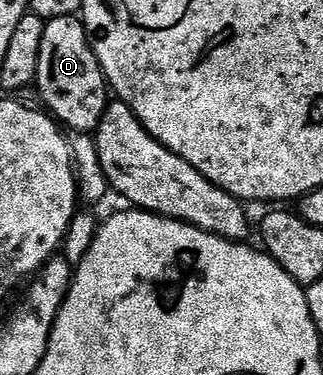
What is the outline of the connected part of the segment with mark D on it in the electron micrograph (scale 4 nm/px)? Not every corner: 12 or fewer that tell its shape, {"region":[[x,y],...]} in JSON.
{"region":[[78,16],[46,21],[45,111],[93,133],[108,85]]}

